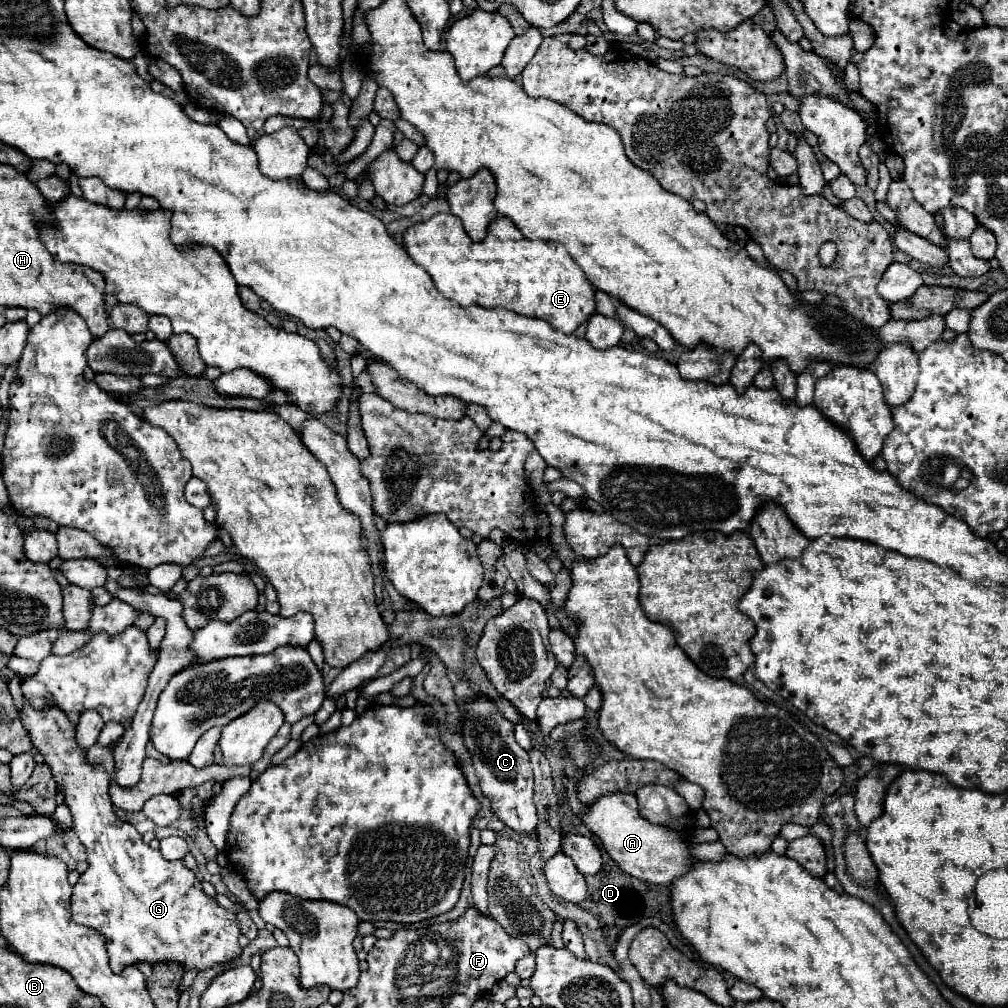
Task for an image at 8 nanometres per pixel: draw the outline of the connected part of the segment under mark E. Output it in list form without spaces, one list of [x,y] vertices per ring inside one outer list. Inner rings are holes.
[[[438,213],[438,215],[430,217],[428,221],[420,221],[406,229],[404,249],[414,259],[414,263],[418,263],[422,269],[428,271],[436,289],[446,299],[456,299],[460,305],[476,303],[482,307],[504,307],[504,309],[514,311],[524,317],[544,319],[554,329],[560,329],[566,335],[572,335],[576,331],[576,327],[596,311],[594,287],[586,279],[582,269],[574,263],[574,259],[568,255],[566,247],[562,243],[532,241],[532,239],[524,237],[508,217],[502,217],[502,215],[498,215],[490,223],[484,241],[476,243],[466,235],[458,217],[454,217],[450,213]]]

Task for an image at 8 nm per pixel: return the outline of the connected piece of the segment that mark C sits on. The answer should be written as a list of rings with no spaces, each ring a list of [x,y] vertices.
[[[486,697],[472,699],[462,711],[464,717],[464,741],[472,753],[474,769],[480,779],[484,795],[490,797],[494,813],[514,831],[522,835],[536,835],[538,815],[532,803],[534,779],[528,759],[528,751],[522,749],[514,739],[514,725],[504,719]]]

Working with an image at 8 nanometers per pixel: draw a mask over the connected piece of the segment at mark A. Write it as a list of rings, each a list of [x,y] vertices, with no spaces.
[[[630,793],[604,795],[588,807],[588,813],[582,817],[582,821],[602,839],[606,853],[620,865],[620,869],[636,879],[654,885],[672,885],[676,877],[690,873],[694,867],[690,845],[680,837],[680,833],[644,819],[638,813],[636,797]]]

